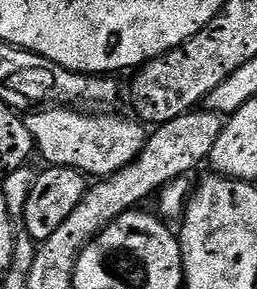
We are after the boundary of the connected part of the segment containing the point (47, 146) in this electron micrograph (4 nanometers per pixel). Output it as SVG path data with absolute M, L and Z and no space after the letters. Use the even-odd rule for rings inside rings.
M41 108L24 115L27 132L31 132L36 153L39 158L41 154L45 164L71 168L90 179L100 180L119 172L143 152L147 130L136 117L84 114L77 109L81 108Z

